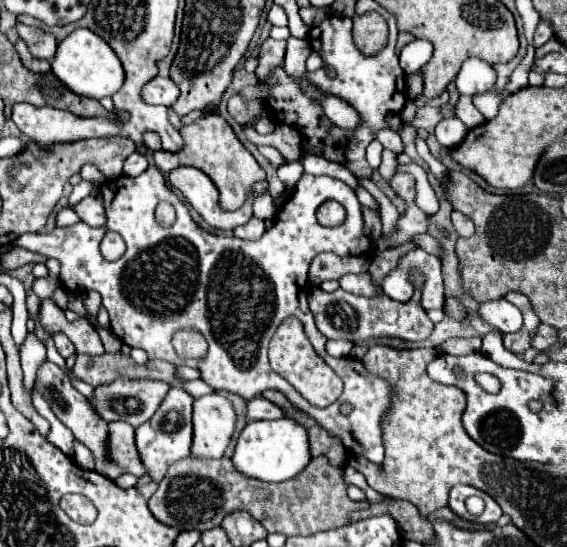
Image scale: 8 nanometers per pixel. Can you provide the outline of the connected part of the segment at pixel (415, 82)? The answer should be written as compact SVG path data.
M418 72L406 76L406 90L408 90L410 98L416 98L422 92L422 78Z

